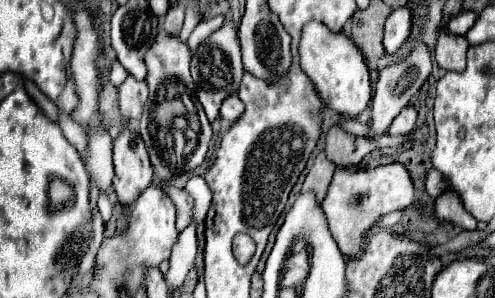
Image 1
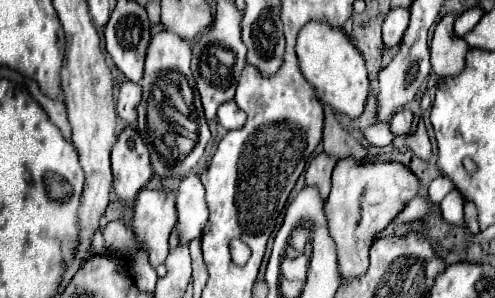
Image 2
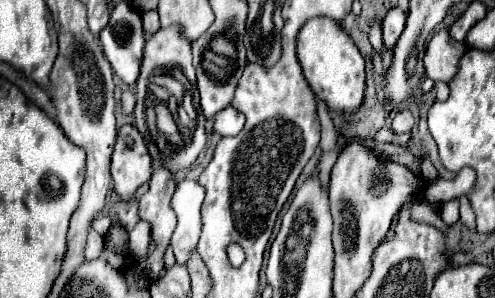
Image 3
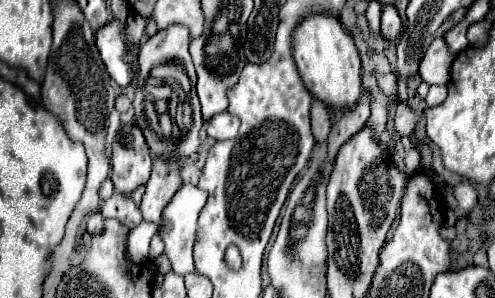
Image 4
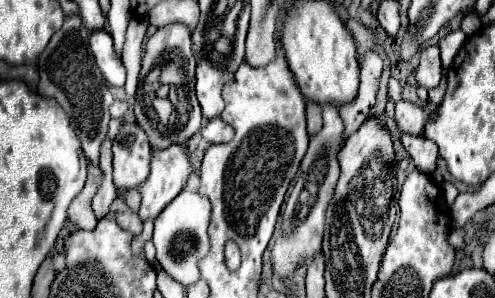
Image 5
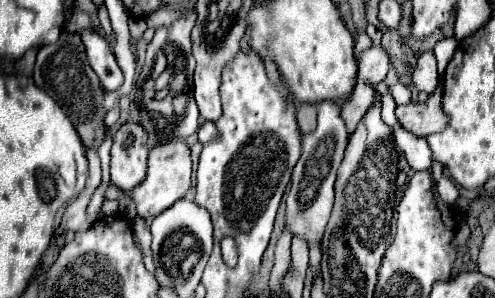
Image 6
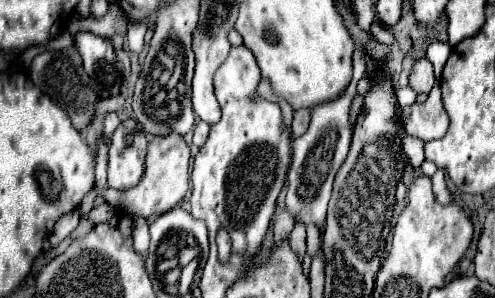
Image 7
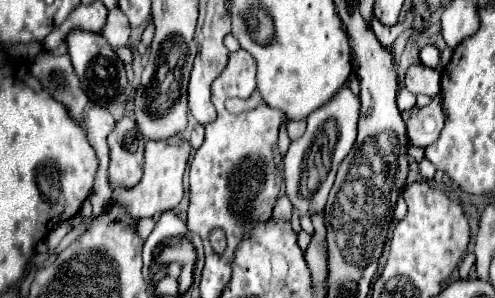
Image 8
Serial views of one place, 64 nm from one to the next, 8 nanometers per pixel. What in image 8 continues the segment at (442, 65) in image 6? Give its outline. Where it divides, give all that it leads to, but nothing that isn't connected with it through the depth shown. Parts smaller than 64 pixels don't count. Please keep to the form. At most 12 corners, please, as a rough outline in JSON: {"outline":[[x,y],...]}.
{"outline":[[434,46],[420,50],[422,66],[438,68],[440,52]]}

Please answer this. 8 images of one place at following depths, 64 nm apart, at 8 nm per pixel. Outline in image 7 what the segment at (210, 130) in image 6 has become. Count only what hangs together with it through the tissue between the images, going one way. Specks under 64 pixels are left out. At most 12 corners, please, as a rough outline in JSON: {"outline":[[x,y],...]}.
{"outline":[[198,122],[192,142],[202,146],[208,138],[210,124]]}

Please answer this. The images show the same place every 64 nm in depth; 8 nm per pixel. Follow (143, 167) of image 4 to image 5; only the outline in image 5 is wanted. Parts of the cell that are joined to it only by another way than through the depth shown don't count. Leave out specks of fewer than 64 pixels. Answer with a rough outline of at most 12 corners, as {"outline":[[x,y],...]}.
{"outline":[[136,124],[112,144],[114,186],[138,188],[150,174],[150,144]]}

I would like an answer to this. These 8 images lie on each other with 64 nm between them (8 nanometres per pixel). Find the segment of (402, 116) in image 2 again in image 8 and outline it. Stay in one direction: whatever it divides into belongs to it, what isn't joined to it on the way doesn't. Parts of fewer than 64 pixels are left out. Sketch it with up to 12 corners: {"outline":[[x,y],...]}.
{"outline":[[438,104],[404,110],[408,140],[430,146],[444,128]]}

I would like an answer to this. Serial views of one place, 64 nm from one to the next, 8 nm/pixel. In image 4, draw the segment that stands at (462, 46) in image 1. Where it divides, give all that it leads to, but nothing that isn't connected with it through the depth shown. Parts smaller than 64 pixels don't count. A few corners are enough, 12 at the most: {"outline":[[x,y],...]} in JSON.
{"outline":[[436,38],[420,62],[426,84],[446,84],[452,54]]}

